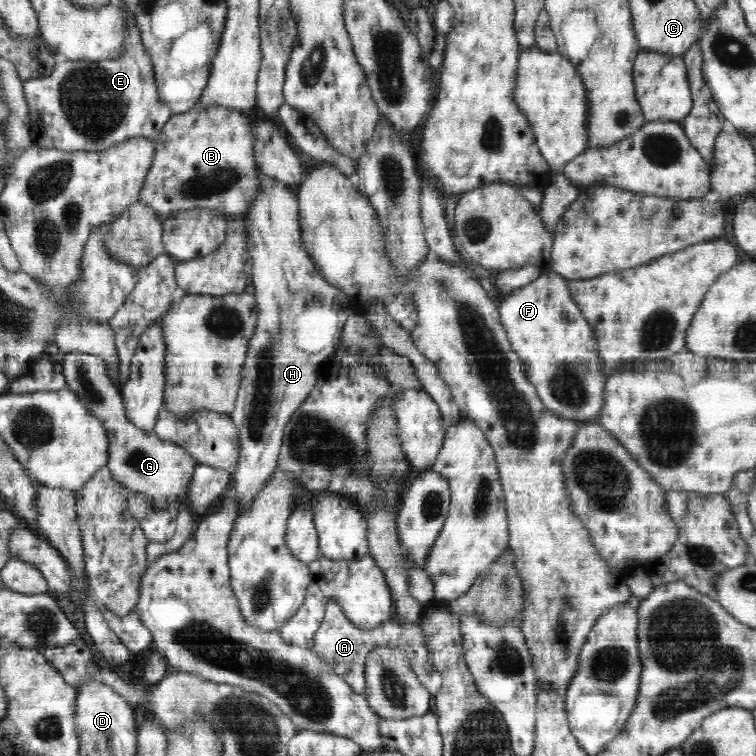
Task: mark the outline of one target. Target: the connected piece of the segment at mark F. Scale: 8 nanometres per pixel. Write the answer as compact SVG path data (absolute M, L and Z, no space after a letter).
M552 270L541 272L534 282L501 297L498 311L512 350L522 361L524 375L536 387L544 406L575 421L600 414L608 376L596 351L594 329L572 299L568 279Z

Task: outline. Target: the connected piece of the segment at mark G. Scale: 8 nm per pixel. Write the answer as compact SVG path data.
M86 352L64 353L62 373L66 384L78 395L84 407L104 423L110 434L107 467L113 479L129 491L141 492L151 499L154 508L168 508L178 496L186 492L194 468L199 463L174 441L163 441L155 431L150 434L136 427L128 417L121 392L108 376L105 360Z

